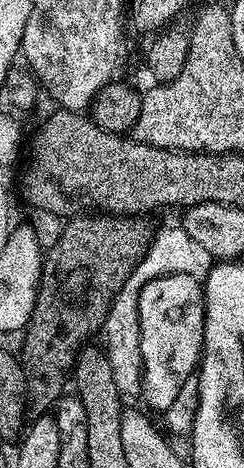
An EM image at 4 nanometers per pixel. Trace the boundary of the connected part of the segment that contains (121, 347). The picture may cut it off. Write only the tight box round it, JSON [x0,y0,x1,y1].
[103,226,214,390]

